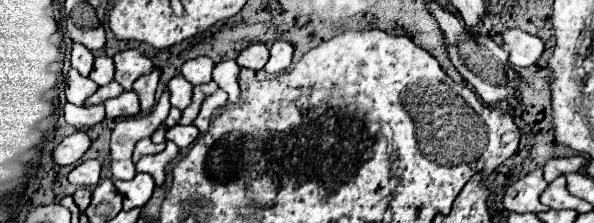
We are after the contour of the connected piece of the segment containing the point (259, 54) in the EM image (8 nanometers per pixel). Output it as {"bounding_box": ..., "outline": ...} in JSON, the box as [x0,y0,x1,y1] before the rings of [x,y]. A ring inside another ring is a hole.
{"bounding_box":[236,44,270,70],"outline":[[[252,44],[246,50],[240,52],[240,56],[236,58],[238,66],[242,68],[250,68],[250,70],[262,70],[268,62],[270,50],[264,44]]]}

